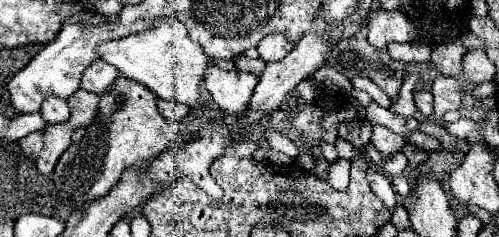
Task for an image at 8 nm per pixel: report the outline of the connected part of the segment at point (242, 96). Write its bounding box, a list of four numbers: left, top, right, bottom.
[205,65,259,137]

